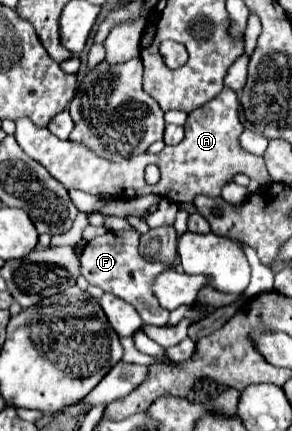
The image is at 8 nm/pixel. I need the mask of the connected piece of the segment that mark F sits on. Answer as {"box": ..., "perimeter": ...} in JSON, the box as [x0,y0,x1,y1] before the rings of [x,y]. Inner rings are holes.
{"box":[80,231,170,327],"perimeter":[[[112,231],[102,237],[94,237],[84,247],[84,253],[80,257],[80,263],[82,263],[80,269],[90,285],[96,285],[106,293],[112,293],[124,299],[126,303],[134,305],[134,309],[138,311],[138,315],[146,325],[162,327],[168,323],[170,311],[160,307],[158,299],[152,293],[152,281],[156,273],[162,273],[168,267],[158,263],[148,263],[146,259],[142,259],[138,253],[138,239],[140,239],[138,231]]]}

